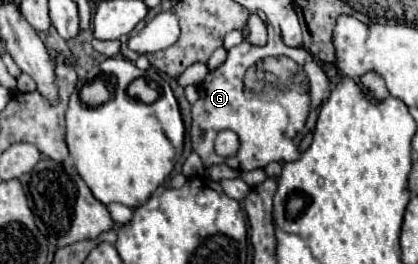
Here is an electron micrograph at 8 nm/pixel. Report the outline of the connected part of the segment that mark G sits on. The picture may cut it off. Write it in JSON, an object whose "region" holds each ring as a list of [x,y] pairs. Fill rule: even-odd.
{"region":[[[271,30],[269,32],[269,44],[259,48],[253,46],[249,42],[241,42],[239,46],[233,46],[227,52],[227,60],[225,64],[221,64],[217,70],[211,70],[207,74],[207,78],[199,84],[199,100],[193,104],[191,112],[193,112],[193,128],[191,128],[192,149],[201,156],[205,166],[213,166],[213,164],[221,164],[221,156],[215,154],[213,150],[213,142],[217,132],[229,128],[239,136],[239,152],[233,158],[223,158],[223,164],[229,164],[237,170],[255,170],[255,168],[265,168],[269,162],[293,162],[301,156],[299,150],[299,142],[295,142],[293,138],[287,138],[283,130],[277,130],[277,110],[275,108],[261,108],[261,102],[249,102],[243,94],[243,76],[247,72],[249,66],[257,64],[259,60],[267,58],[267,56],[289,56],[295,58],[295,62],[303,62],[303,66],[307,62],[311,62],[311,70],[309,78],[311,78],[311,98],[317,106],[323,104],[323,100],[327,100],[329,92],[329,82],[325,72],[317,66],[317,62],[313,60],[313,56],[305,50],[305,48],[287,48],[283,44],[283,40]]]}

